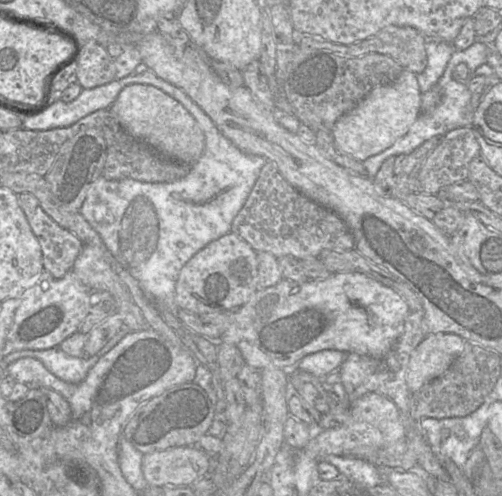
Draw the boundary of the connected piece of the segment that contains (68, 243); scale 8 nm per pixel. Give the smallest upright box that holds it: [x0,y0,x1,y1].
[18,193,84,278]

